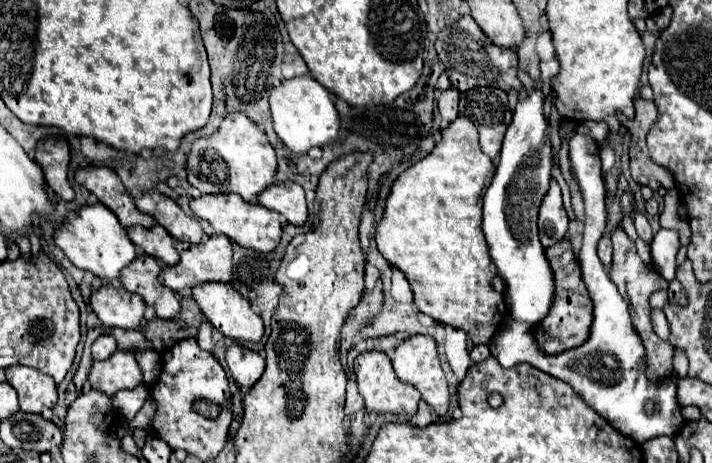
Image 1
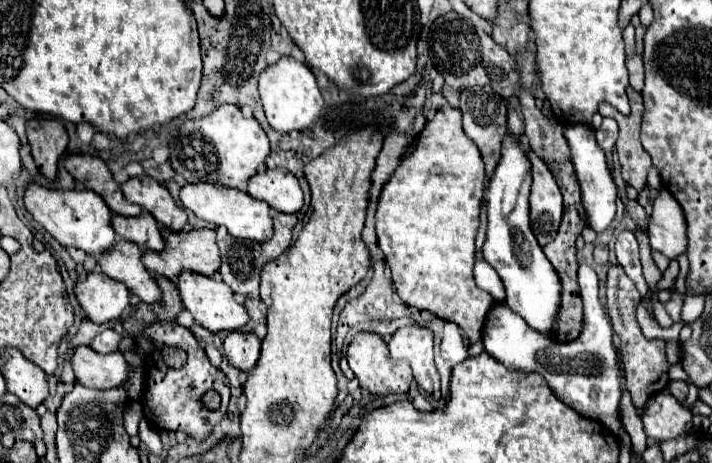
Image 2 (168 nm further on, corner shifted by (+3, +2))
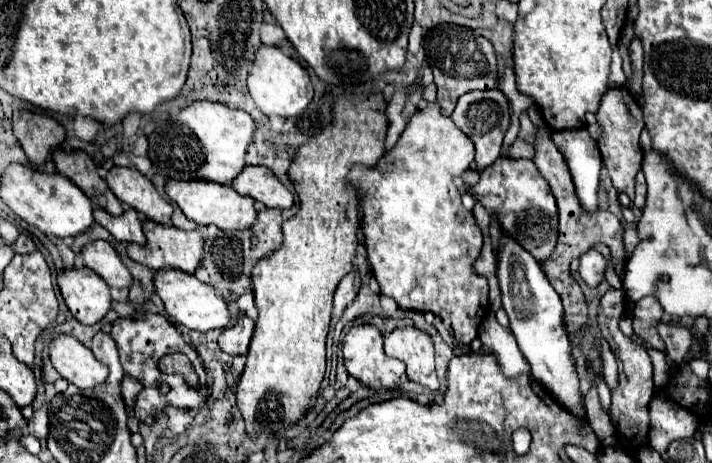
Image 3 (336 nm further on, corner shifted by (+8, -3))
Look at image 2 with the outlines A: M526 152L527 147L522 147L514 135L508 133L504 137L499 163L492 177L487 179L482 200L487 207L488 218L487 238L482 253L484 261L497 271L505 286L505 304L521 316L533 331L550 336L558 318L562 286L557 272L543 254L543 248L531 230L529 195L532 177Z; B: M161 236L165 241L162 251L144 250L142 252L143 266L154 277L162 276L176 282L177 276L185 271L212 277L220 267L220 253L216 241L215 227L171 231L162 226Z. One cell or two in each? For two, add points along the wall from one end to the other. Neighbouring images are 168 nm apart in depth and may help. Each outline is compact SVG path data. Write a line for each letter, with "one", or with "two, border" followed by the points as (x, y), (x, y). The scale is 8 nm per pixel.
A: one
B: one

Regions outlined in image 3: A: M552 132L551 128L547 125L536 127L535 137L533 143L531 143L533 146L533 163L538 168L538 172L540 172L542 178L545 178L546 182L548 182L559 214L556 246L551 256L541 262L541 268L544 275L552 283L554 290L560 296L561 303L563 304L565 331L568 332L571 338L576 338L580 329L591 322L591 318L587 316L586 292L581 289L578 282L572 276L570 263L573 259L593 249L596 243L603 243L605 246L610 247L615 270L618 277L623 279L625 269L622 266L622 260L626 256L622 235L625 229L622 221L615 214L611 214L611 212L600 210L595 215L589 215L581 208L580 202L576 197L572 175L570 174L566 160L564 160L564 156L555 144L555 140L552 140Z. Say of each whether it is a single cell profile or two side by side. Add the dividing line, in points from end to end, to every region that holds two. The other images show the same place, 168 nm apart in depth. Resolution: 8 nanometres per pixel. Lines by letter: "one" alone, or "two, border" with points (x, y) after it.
A: one

